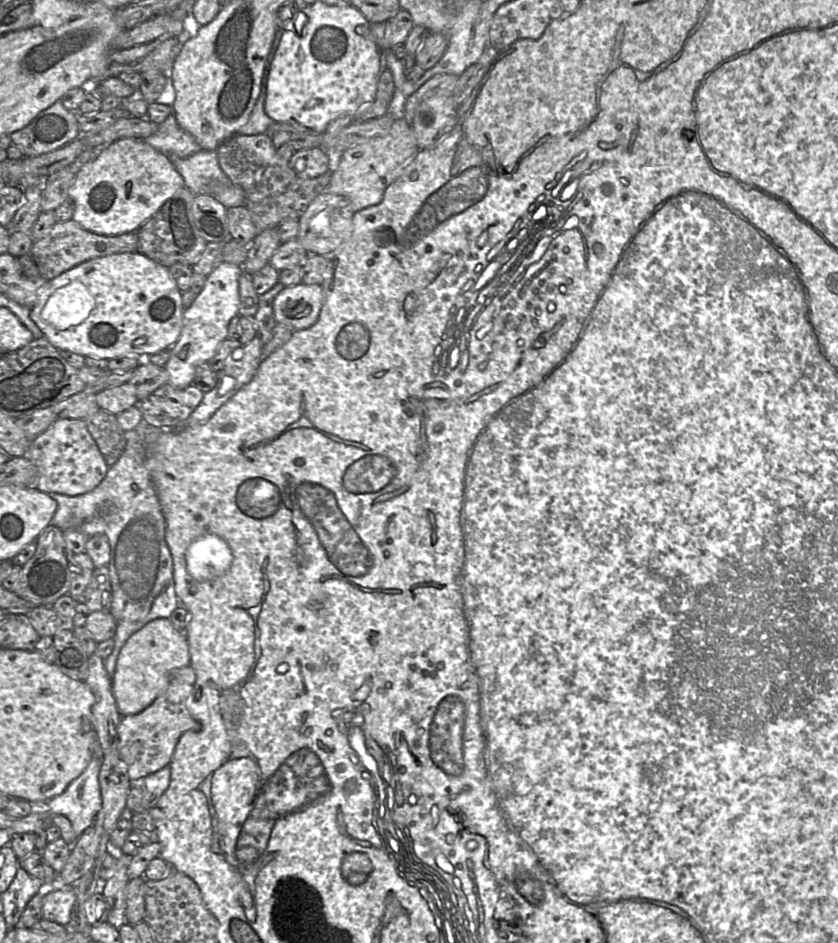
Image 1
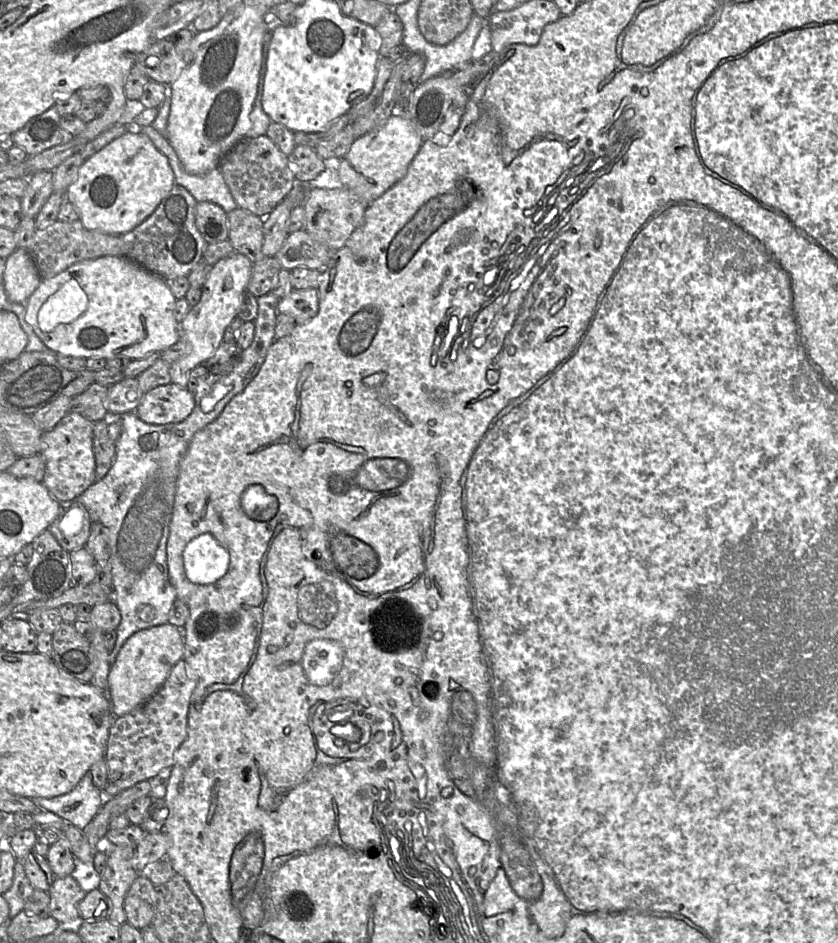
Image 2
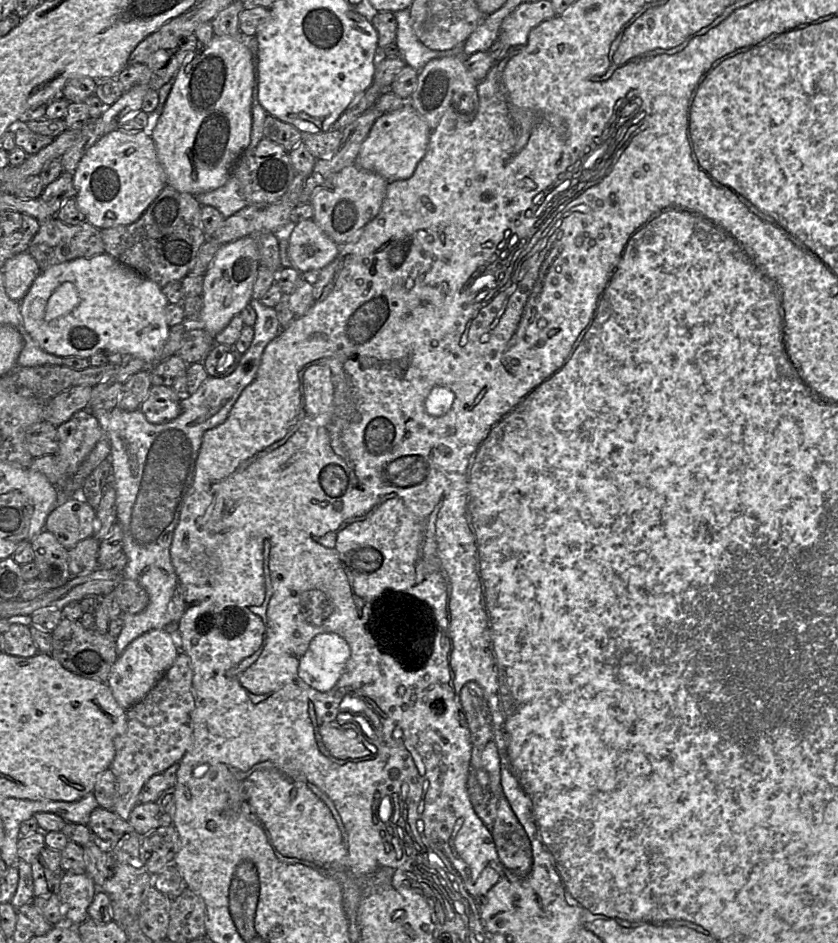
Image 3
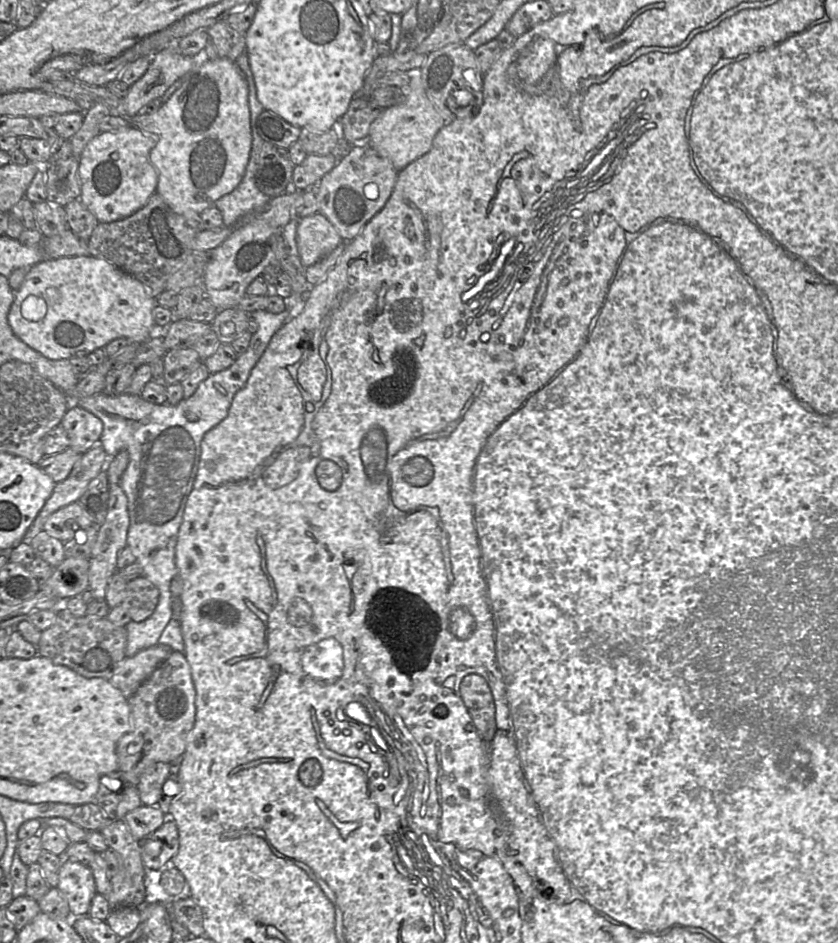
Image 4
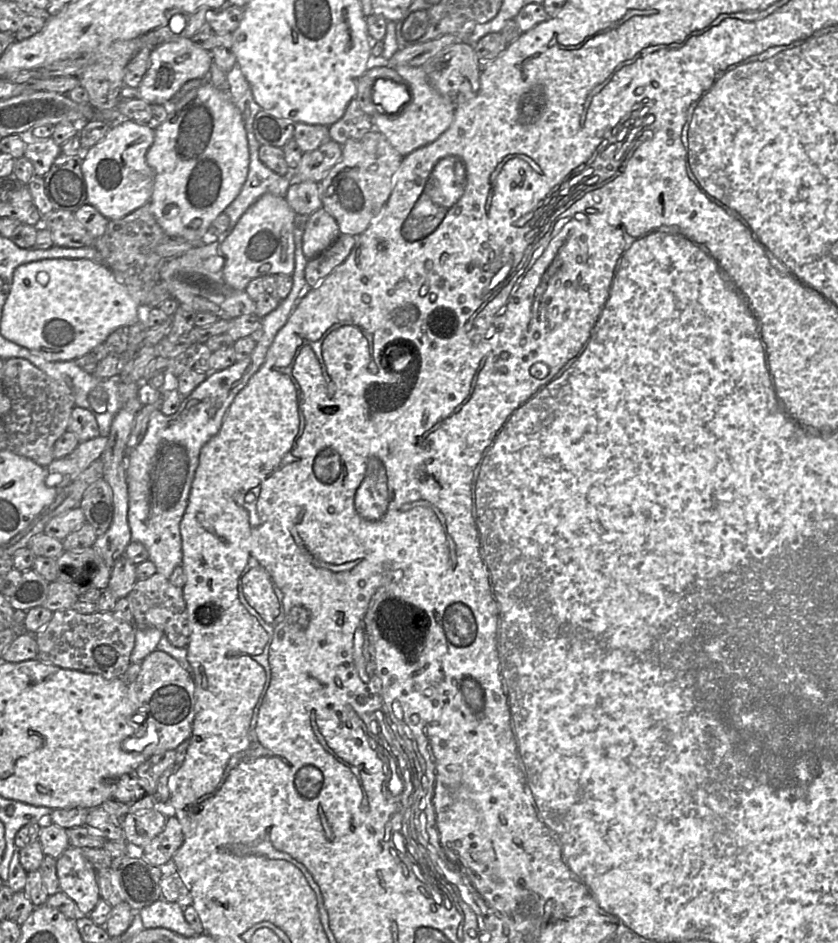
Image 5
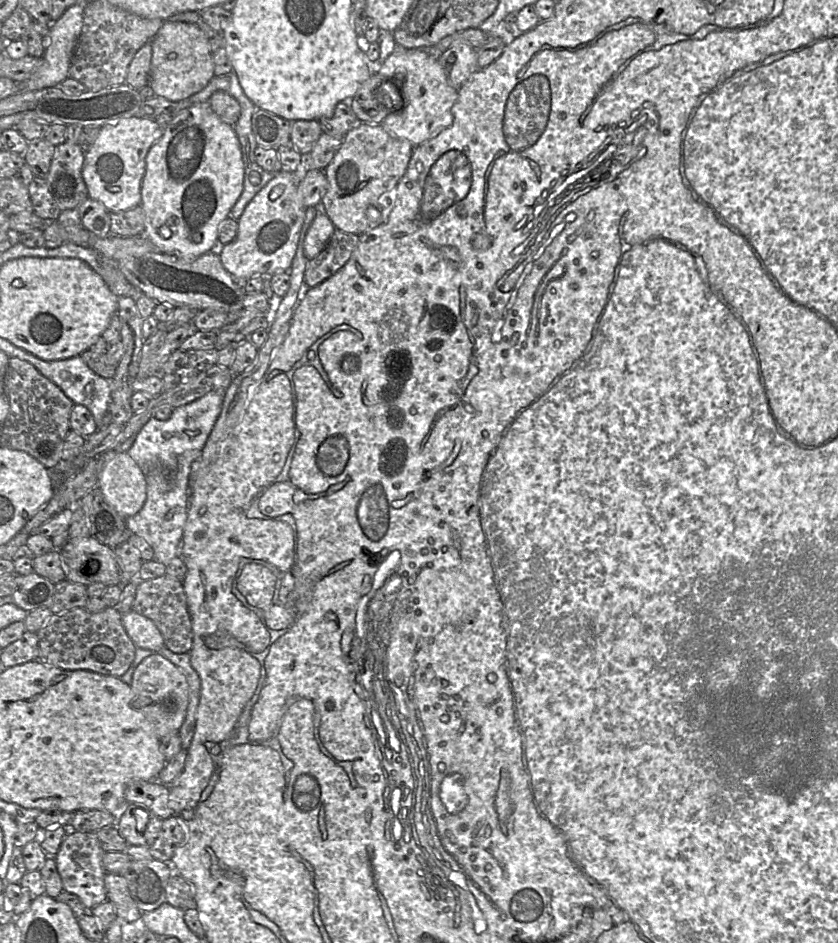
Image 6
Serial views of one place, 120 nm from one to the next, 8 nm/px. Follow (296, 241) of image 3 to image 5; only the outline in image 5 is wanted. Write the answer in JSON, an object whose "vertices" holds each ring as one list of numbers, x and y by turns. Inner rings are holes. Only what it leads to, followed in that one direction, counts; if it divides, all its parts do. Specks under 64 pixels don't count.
{"vertices":[[323,207,313,212,306,223,302,250,309,260,329,248,340,235,339,226]]}

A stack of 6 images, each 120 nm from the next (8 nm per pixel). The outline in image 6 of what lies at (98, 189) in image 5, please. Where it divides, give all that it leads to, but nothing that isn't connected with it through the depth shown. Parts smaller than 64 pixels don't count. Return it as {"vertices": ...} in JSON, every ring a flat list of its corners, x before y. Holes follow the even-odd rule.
{"vertices":[[131,116,100,128,92,147,85,153,82,177,88,196,100,201,109,212,125,211,141,205,141,184,146,170,146,156,164,133,155,120]]}

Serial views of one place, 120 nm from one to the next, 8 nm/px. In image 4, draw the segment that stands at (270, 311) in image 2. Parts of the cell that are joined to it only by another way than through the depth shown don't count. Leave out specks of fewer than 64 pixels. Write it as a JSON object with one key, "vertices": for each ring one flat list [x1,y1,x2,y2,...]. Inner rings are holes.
{"vertices":[[286,307,278,314,259,310,251,315,258,323,258,330,252,335,247,351,238,356,229,368,210,374,191,397,183,398,177,405,153,404,140,395,128,392,119,395,96,393,81,398,77,403,78,407,88,410,102,421,100,444,108,455,115,456,120,450,129,453,129,463,121,477,130,518,127,545,136,557,135,562,143,569,142,576,159,589,159,600,152,615,141,622,131,620,125,626,126,657,132,657,157,643,168,645,173,651,184,652,180,621,174,618,176,600,170,592,170,583,178,574,175,561,178,531,196,479,200,444,203,436,226,418,235,394,245,386,272,337,287,322,289,310]]}

